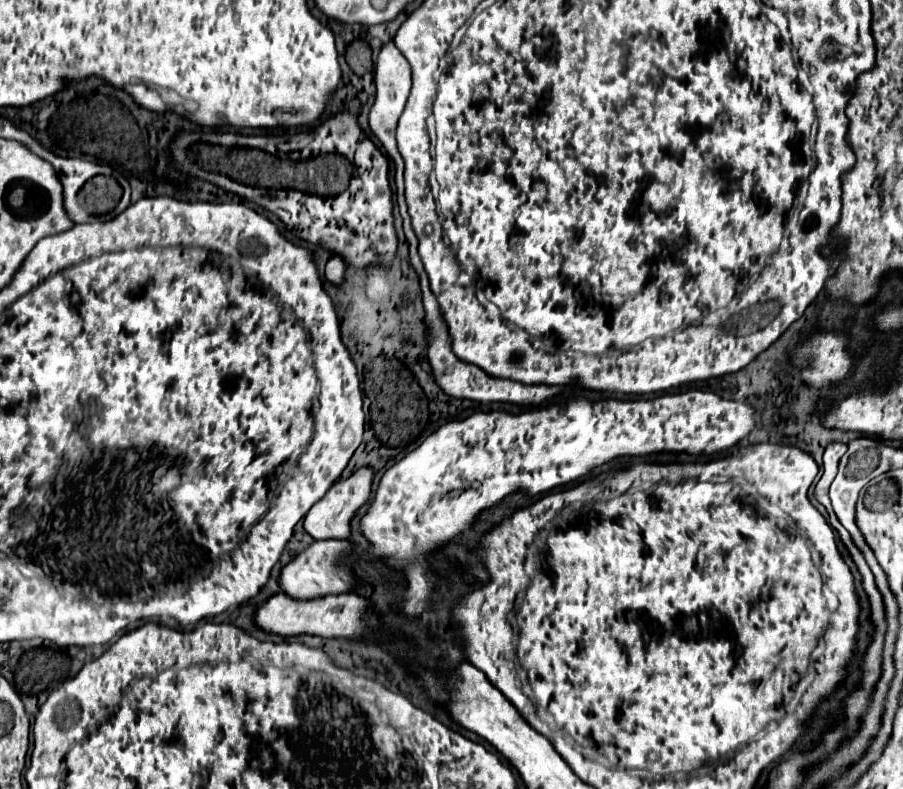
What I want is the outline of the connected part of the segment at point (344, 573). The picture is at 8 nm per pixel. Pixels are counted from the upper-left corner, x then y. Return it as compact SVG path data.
M315 540L307 550L295 556L287 566L283 566L279 576L279 588L289 598L297 600L315 600L329 594L343 594L353 588L353 574L339 566L339 562L351 552L347 540Z

